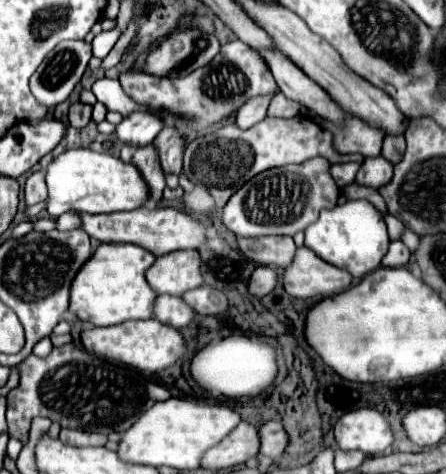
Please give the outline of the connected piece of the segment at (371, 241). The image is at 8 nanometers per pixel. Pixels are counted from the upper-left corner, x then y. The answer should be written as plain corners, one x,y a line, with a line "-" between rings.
348,200
332,210
322,210
320,218
306,228
306,246
328,264
348,270
356,280
380,266
384,252
388,252
388,244
384,216
368,204
368,200

